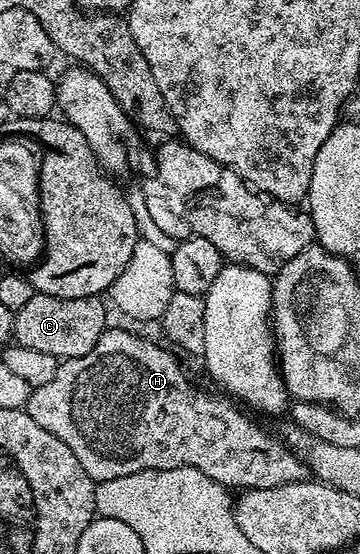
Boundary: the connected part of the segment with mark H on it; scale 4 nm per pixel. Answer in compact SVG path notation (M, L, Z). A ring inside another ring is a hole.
M111 326L106 332L103 332L97 345L93 346L89 353L82 355L81 358L69 358L62 361L57 374L53 374L51 381L45 382L45 386L32 388L31 397L27 399L25 410L29 414L29 418L33 418L33 422L37 422L37 426L45 426L45 430L49 430L49 434L61 438L61 442L65 442L65 446L69 446L69 450L73 450L73 454L77 454L77 462L81 462L81 466L95 483L113 481L114 478L125 478L125 474L137 474L141 470L169 470L170 468L196 468L201 470L201 474L213 478L213 482L223 485L228 490L236 490L235 488L239 488L238 490L249 488L269 490L273 486L285 486L304 479L305 469L302 460L291 453L290 448L283 443L278 435L270 436L265 429L258 428L253 421L242 416L238 412L240 409L230 399L224 398L222 395L219 396L198 392L187 381L187 376L183 373L178 358L173 353L166 352L161 345L154 344L153 341L146 340L145 337L138 336L135 332Z

